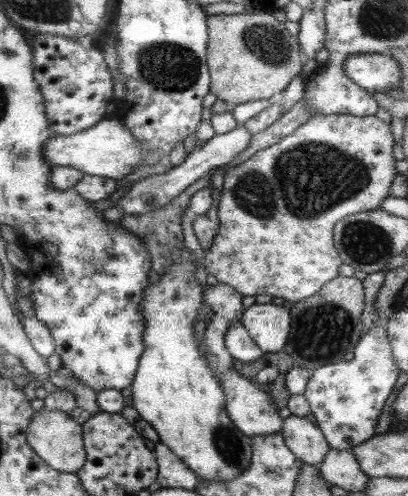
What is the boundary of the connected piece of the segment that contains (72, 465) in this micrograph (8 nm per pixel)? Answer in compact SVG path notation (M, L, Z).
M42 407L38 412L33 412L25 438L34 454L37 454L38 458L41 458L50 468L64 473L74 473L85 461L81 435L81 426L76 424L68 413L60 410L46 410Z

